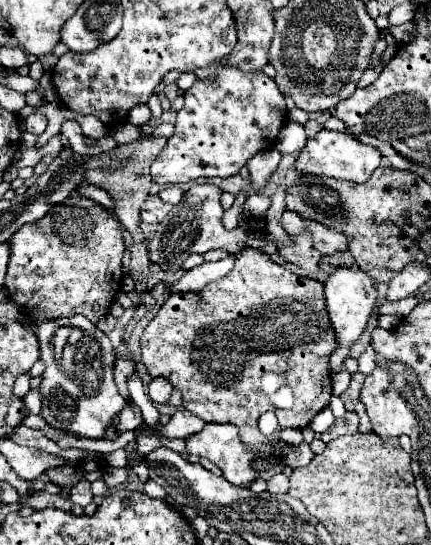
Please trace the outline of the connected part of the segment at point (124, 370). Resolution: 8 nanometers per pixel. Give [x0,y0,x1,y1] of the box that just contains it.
[114,359,136,399]

